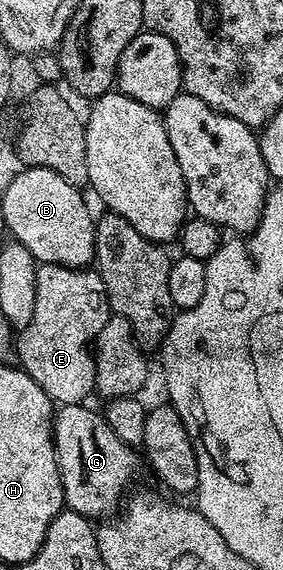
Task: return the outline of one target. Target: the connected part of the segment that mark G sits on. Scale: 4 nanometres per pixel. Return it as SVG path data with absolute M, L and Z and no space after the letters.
M87 404L60 405L54 411L55 455L63 481L63 501L66 509L83 514L92 520L103 520L120 509L121 503L128 493L127 485L139 474L141 454L136 447L127 446L125 440L121 440L117 436L117 432L113 432L113 428L109 428L109 424L103 419L103 415L98 409L90 410L89 407L90 405Z

